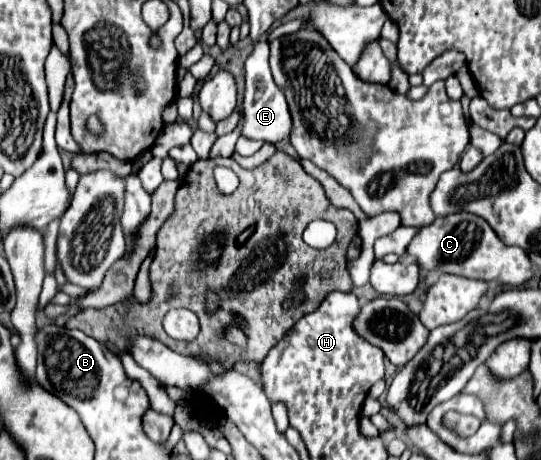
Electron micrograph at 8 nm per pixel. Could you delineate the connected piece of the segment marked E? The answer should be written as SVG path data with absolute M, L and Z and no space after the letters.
M256 43L252 55L246 59L246 95L244 95L244 119L240 135L246 139L260 139L268 143L278 143L290 135L292 117L282 91L276 87L270 67L268 67L268 43Z

